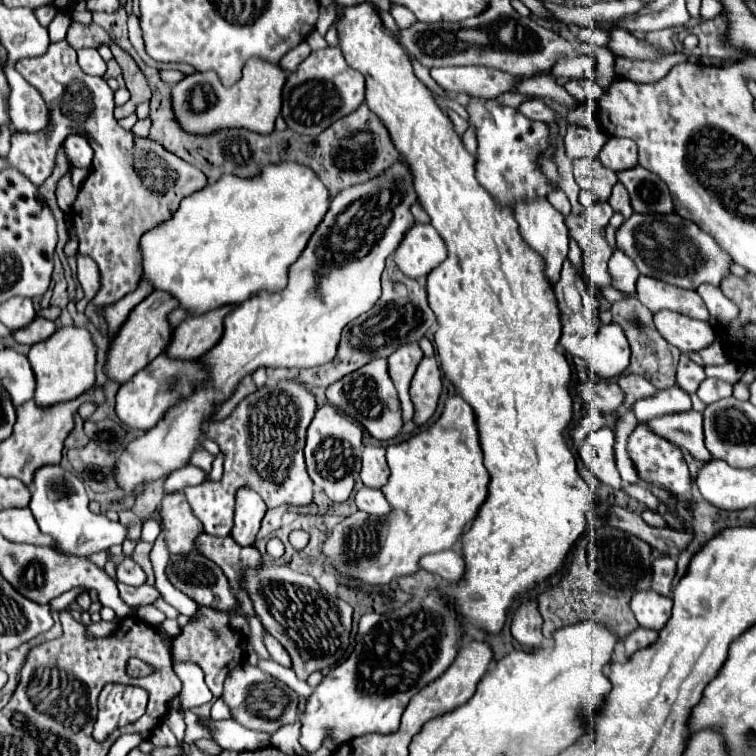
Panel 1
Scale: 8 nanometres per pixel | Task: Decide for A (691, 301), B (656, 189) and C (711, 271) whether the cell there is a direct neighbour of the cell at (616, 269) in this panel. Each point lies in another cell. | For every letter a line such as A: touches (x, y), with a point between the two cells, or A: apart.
A: touches (635, 285)
B: apart
C: touches (630, 258)

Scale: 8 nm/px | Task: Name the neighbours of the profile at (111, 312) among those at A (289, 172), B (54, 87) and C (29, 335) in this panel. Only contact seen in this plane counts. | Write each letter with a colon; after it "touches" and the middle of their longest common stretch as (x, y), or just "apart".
A: touches (149, 283)
B: touches (123, 296)
C: apart

